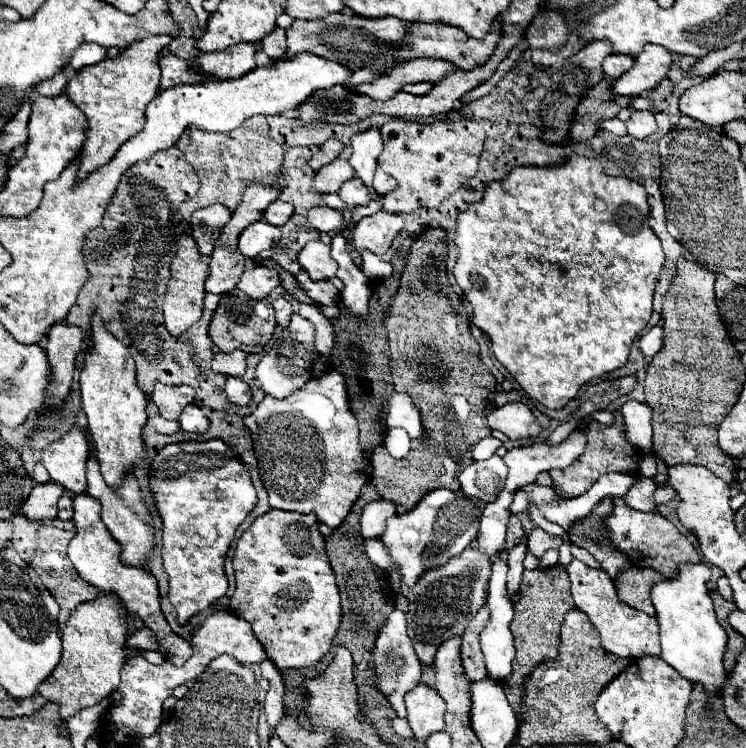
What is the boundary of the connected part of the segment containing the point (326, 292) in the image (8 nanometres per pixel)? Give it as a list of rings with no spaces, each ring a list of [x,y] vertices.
[[[301,270],[301,272],[295,276],[295,280],[297,280],[297,286],[299,286],[301,290],[305,290],[307,296],[309,296],[313,302],[317,302],[317,304],[321,304],[321,306],[337,304],[339,292],[337,292],[337,288],[335,288],[331,282],[313,282],[313,280],[309,280],[307,270]]]

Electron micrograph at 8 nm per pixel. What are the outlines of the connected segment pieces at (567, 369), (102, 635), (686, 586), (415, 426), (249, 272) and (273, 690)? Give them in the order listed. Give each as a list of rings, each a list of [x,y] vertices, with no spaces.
[[[573,154],[563,164],[551,166],[551,168],[517,166],[503,182],[491,182],[481,202],[471,204],[467,212],[459,214],[457,232],[455,232],[459,258],[457,258],[453,274],[457,278],[457,284],[467,294],[469,302],[473,304],[473,324],[479,326],[491,338],[495,358],[521,384],[521,388],[543,406],[551,410],[563,408],[569,400],[577,396],[577,390],[585,382],[621,368],[629,358],[629,348],[633,340],[647,326],[651,318],[651,308],[653,308],[653,290],[665,262],[661,242],[657,240],[655,232],[649,228],[647,212],[649,208],[645,200],[645,188],[641,188],[637,182],[631,182],[629,178],[623,178],[623,176],[619,178],[607,176],[597,160],[589,160],[579,154]]]
[[[111,594],[99,596],[93,602],[79,604],[77,612],[71,614],[67,624],[63,626],[61,640],[61,662],[57,664],[57,670],[51,672],[51,676],[39,686],[39,694],[43,694],[49,702],[59,704],[60,716],[66,720],[81,709],[99,704],[105,696],[117,690],[119,672],[127,656],[125,608]]]
[[[705,562],[699,564],[681,564],[677,568],[675,578],[667,578],[663,582],[653,584],[651,602],[655,606],[655,616],[659,620],[659,636],[661,636],[661,658],[675,666],[681,676],[687,680],[699,682],[707,688],[707,696],[721,696],[721,688],[727,680],[723,668],[723,654],[727,646],[727,634],[719,626],[713,600],[709,596],[707,582],[711,580],[711,568]]]
[[[393,394],[389,400],[387,428],[401,426],[407,430],[409,438],[419,438],[423,434],[423,424],[419,420],[419,410],[407,394]]]
[[[253,266],[253,268],[247,268],[241,274],[241,280],[237,282],[237,288],[243,290],[245,294],[249,294],[251,298],[263,300],[279,284],[281,284],[281,280],[279,280],[279,274],[275,270],[265,268],[265,266]]]
[[[271,660],[261,662],[261,674],[271,684],[265,698],[265,716],[271,732],[275,732],[275,726],[281,722],[285,710],[285,685],[280,670],[275,668],[275,664],[271,664]]]

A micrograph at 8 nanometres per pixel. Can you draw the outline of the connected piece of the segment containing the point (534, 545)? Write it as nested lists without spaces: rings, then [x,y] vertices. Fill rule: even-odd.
[[[535,528],[529,536],[527,536],[527,550],[541,558],[549,548],[559,548],[563,544],[563,540],[559,536],[551,536],[547,532],[543,532],[541,528]]]

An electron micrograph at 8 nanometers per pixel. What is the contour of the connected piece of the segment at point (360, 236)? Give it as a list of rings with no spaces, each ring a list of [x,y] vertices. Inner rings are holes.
[[[379,210],[357,222],[351,244],[357,248],[357,252],[371,250],[375,254],[385,254],[393,238],[403,230],[403,226],[403,216]]]

